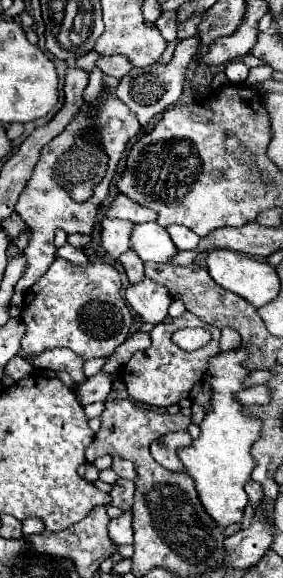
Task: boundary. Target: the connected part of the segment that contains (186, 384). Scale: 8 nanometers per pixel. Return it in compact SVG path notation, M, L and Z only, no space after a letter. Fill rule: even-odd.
M184 312L180 318L174 318L174 322L170 324L158 324L154 326L154 330L150 332L152 336L152 346L148 350L142 350L142 352L136 352L130 362L124 366L124 370L120 372L122 380L126 382L128 386L128 394L132 400L140 402L140 404L146 404L146 406L172 406L172 404L178 404L180 400L188 398L190 396L190 390L196 382L204 380L204 374L208 370L208 360L212 356L218 354L218 340L220 340L220 330L210 326L210 324L202 324L202 320L198 320L194 314L190 312ZM190 326L198 326L198 328L204 328L210 332L212 340L194 350L194 352L186 352L182 350L180 346L176 346L172 342L172 334L180 328L190 328Z

